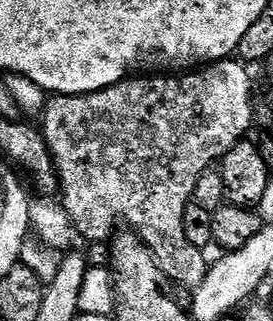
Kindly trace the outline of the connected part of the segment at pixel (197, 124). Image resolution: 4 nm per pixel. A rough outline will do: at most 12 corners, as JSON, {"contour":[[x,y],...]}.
{"contour":[[237,60],[55,94],[39,129],[86,243],[170,283],[199,176],[255,126]]}

